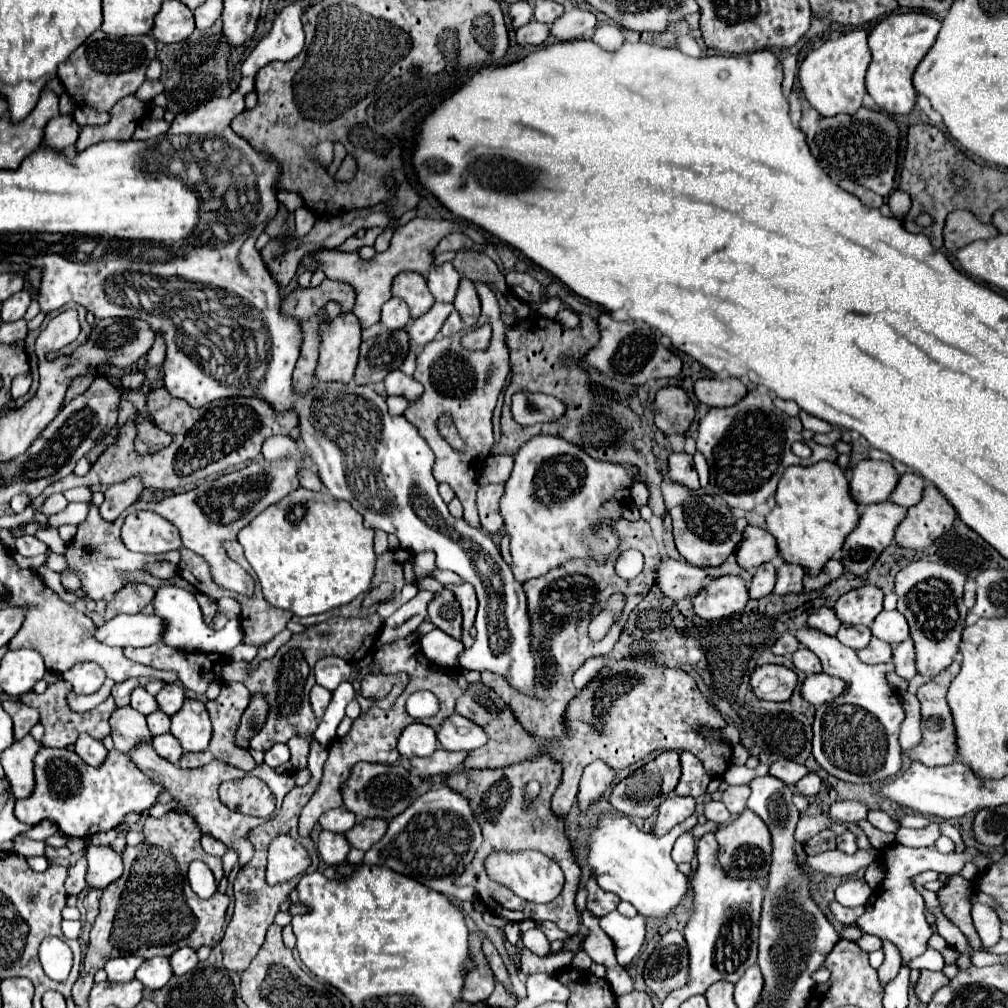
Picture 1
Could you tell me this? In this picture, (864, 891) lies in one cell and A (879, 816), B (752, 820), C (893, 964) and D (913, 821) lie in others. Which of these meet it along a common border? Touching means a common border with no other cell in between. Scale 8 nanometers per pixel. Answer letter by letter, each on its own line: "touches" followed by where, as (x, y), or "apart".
A: apart
B: apart
C: apart
D: apart

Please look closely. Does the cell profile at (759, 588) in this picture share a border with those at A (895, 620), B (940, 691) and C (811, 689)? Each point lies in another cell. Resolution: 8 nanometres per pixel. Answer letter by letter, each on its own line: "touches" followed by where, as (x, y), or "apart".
A: apart
B: apart
C: apart

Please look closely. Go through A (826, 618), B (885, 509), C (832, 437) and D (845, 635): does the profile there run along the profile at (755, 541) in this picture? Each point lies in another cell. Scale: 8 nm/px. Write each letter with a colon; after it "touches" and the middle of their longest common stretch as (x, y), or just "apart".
A: apart
B: apart
C: apart
D: apart

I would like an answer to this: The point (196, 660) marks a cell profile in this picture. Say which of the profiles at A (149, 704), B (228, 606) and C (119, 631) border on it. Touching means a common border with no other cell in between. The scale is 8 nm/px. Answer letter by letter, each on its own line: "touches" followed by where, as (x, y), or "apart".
A: apart
B: apart
C: touches (141, 646)

